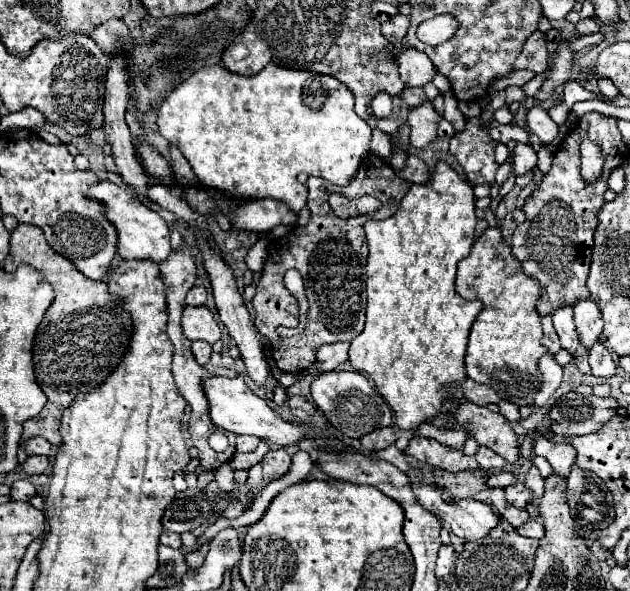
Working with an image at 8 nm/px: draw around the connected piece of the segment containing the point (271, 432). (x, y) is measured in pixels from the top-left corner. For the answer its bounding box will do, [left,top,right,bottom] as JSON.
[203,375,309,449]

